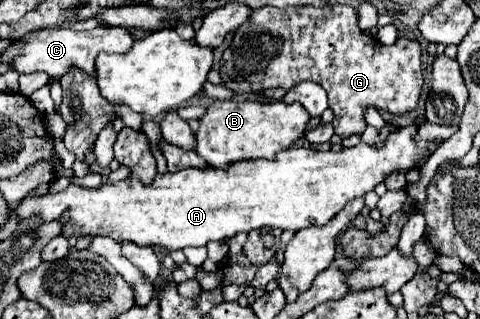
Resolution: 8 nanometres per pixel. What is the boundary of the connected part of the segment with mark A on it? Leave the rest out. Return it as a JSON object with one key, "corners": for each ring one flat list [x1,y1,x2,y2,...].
{"corners":[[408,125,402,129,392,131,384,145,370,145,358,143,356,147,342,149,342,151,314,151,310,147,290,147,280,151,272,161,258,159,258,161,240,161,230,165,228,169,182,169,176,173,156,175,152,185,142,185,138,179,124,179,120,183,102,183,98,189,84,189,76,185,68,185,68,189,60,193,48,193,44,197,26,199,18,205,16,213,20,219,28,219,30,215,40,215,44,221,60,219,62,211,70,211,70,221,64,225,64,235,110,235,114,241,132,241,142,247,160,245,168,251,184,249,188,245,204,247,210,241,230,239,236,233,252,231,258,227,280,227,290,231,300,231,310,223,324,225,328,223,348,201,356,197,364,197,366,193,374,191,376,185,384,183,388,175,396,171,410,171,420,167,432,153,432,145,438,141,416,141,418,127]]}

